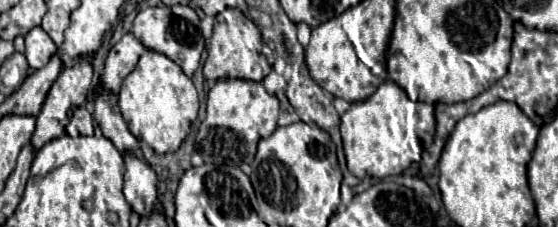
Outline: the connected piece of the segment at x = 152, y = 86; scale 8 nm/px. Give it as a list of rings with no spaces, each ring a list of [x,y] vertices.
[[[152,49],[144,51],[136,69],[122,81],[118,107],[136,137],[142,137],[156,153],[176,151],[198,117],[198,91],[180,65]]]

